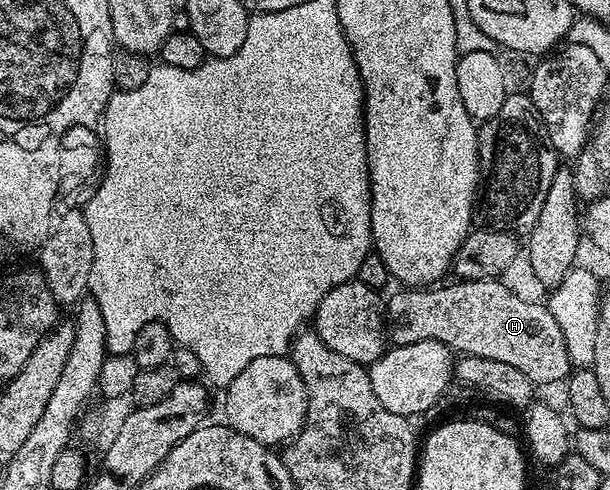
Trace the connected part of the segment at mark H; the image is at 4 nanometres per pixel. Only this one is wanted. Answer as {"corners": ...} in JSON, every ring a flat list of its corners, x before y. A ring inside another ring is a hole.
{"corners":[[497,278,471,279,469,281,453,280,450,286,446,284,434,284,428,288,401,288,398,294,393,294,387,298,385,306,385,321,387,323,387,338,392,345,402,346,403,344,419,344,419,340,439,340,439,344,448,346,450,350,458,355,483,356,485,360,500,360,503,364,511,364,511,368,519,368,527,380,531,380,538,387,549,386,552,382,564,383,571,373,571,363,567,354,567,343,563,340,563,331,559,329,559,324,555,324,555,316,551,316,548,305,544,301,532,302,529,298,520,298,509,286,504,286,504,281]]}

